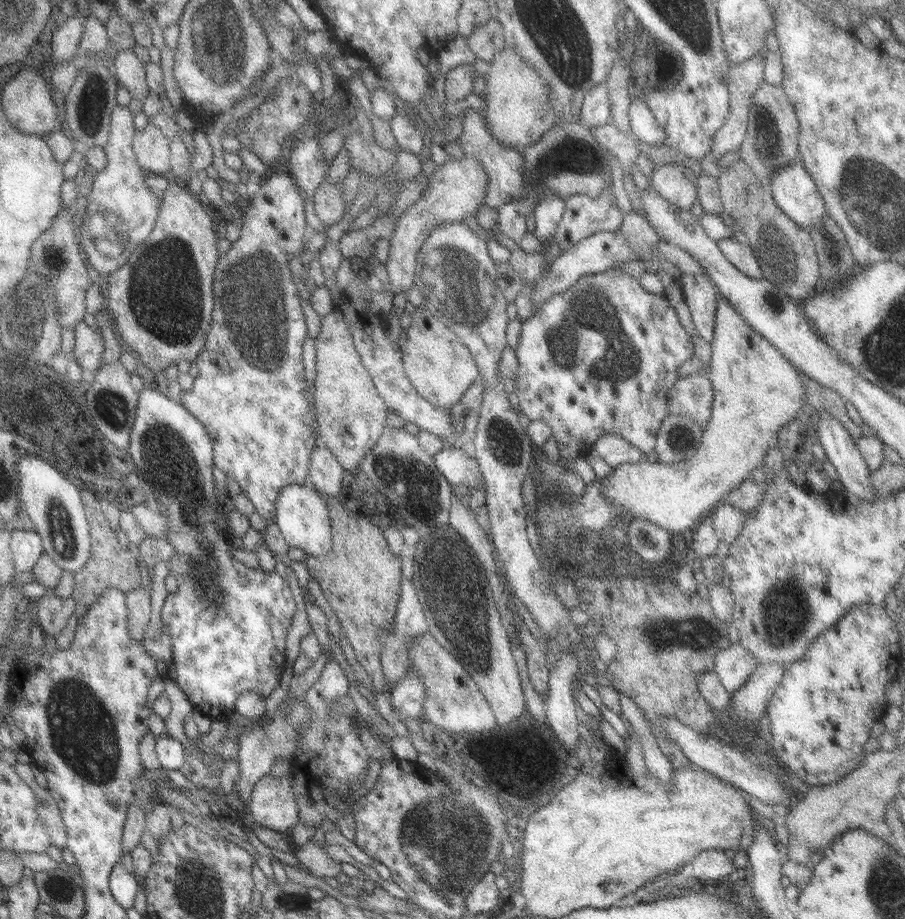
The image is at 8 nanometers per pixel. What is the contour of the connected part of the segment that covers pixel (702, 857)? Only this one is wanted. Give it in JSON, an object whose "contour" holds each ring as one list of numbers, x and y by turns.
{"contour":[[707,849,692,858,687,874,709,884,709,880,727,876,733,869,729,853]]}

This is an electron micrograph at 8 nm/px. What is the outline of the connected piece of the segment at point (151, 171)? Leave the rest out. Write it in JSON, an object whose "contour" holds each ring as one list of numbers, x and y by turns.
{"contour":[[151,122,132,137,132,151,139,168,149,175,161,175,170,169,168,139]]}

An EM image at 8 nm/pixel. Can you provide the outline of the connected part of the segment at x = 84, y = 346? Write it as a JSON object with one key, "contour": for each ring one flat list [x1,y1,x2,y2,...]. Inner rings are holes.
{"contour":[[83,321,73,327,73,335,75,335,75,345,72,352,75,362,79,363,81,371,95,374,101,365,104,350,101,336,86,326]]}

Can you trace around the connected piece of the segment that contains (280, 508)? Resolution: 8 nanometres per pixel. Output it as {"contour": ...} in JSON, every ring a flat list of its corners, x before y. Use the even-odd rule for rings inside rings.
{"contour":[[305,482,283,486,277,493,274,505,274,522,289,548,303,550,305,555,311,557,324,555,331,548,329,510,325,506,324,498,319,496,311,485]]}

